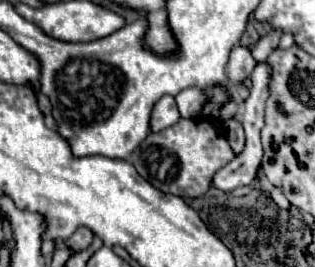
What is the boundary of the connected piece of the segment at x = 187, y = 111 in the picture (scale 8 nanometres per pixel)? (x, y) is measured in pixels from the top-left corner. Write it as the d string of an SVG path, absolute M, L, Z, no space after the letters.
M184 89L182 93L176 95L176 103L178 103L178 111L184 119L194 119L200 109L202 109L202 103L206 101L206 91L204 89Z

